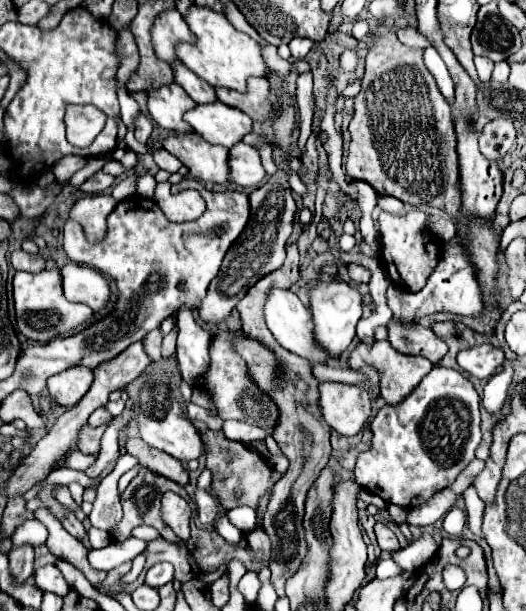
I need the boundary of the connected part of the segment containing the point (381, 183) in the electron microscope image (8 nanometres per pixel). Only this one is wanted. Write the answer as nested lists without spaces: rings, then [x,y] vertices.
[[[379,25],[373,35],[373,45],[367,53],[367,67],[365,67],[361,91],[355,95],[353,101],[355,101],[355,115],[349,125],[351,145],[349,145],[347,165],[345,165],[345,169],[347,169],[345,173],[349,175],[349,179],[365,181],[377,193],[391,195],[413,207],[429,205],[429,207],[437,207],[437,209],[449,213],[459,223],[457,235],[463,239],[463,245],[465,245],[471,261],[477,267],[477,277],[479,277],[483,295],[489,297],[491,293],[495,293],[497,291],[497,285],[495,285],[497,247],[499,247],[501,237],[495,233],[491,219],[489,221],[469,219],[461,213],[457,139],[455,139],[451,107],[445,101],[445,97],[441,97],[435,77],[427,71],[427,67],[423,63],[423,49],[413,49],[413,47],[399,43],[399,39],[391,27]]]

